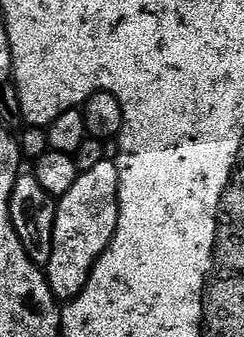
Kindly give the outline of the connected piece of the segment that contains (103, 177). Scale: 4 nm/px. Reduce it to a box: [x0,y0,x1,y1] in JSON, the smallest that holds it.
[45,159,119,302]

